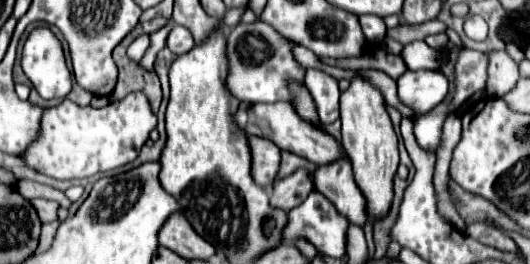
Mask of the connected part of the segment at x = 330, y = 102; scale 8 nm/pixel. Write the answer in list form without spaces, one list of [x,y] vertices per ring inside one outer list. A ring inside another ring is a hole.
[[[306,68],[304,82],[306,82],[310,94],[314,96],[314,102],[318,106],[322,124],[336,122],[340,118],[340,112],[338,112],[338,96],[340,96],[338,80],[332,78],[332,76],[328,76],[322,70]]]

